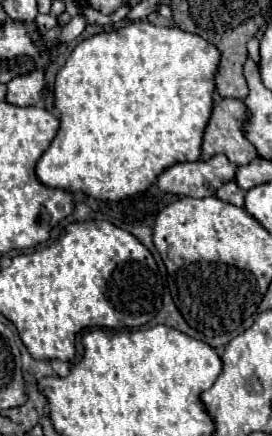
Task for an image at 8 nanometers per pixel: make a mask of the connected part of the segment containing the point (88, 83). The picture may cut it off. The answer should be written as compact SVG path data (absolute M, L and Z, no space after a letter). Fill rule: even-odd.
M148 21L128 23L116 31L98 33L98 35L82 41L72 51L70 59L56 75L54 97L56 97L56 107L60 109L60 129L36 165L38 179L48 187L60 187L60 189L68 189L74 193L82 191L94 199L104 199L104 201L120 201L120 199L146 191L166 167L172 167L174 163L184 163L184 161L198 161L200 149L202 149L202 135L204 135L206 123L208 123L208 119L212 115L212 107L214 107L214 99L212 99L216 93L214 75L218 71L218 65L220 65L220 51L218 51L218 47L214 47L214 43L202 39L200 35L182 31L178 27L158 27Z

